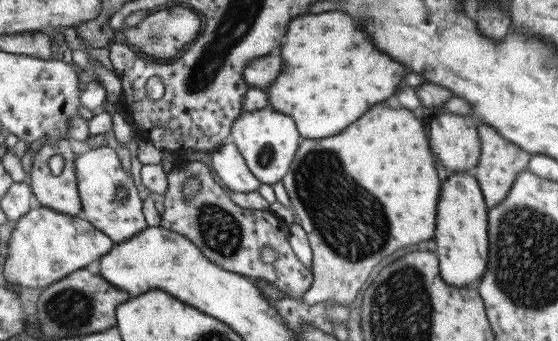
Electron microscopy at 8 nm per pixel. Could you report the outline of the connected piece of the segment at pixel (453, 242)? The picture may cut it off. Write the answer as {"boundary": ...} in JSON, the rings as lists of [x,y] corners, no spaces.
{"boundary":[[[461,171],[448,176],[442,184],[438,217],[436,252],[442,278],[453,287],[480,285],[490,265],[490,207],[474,172]]]}

